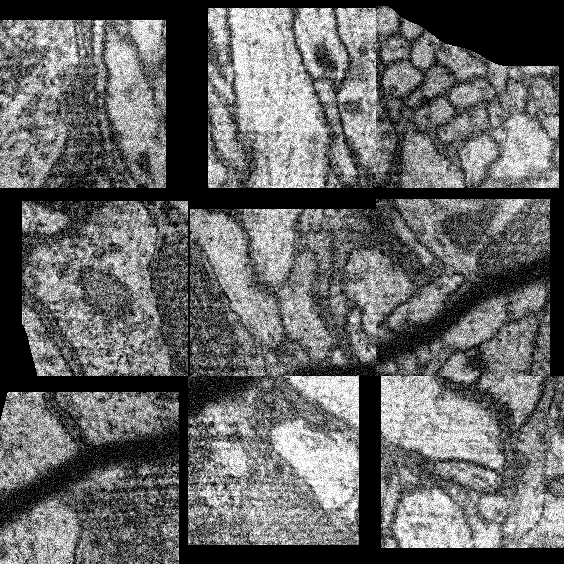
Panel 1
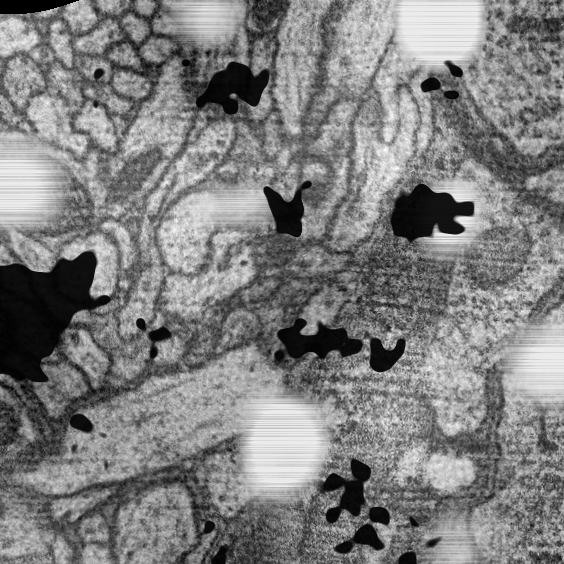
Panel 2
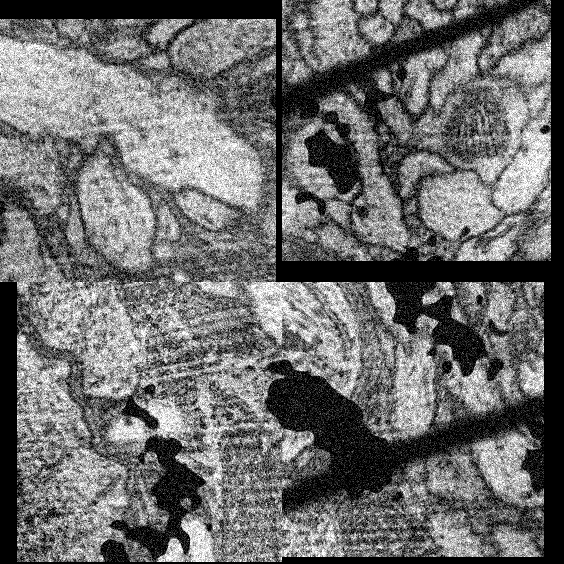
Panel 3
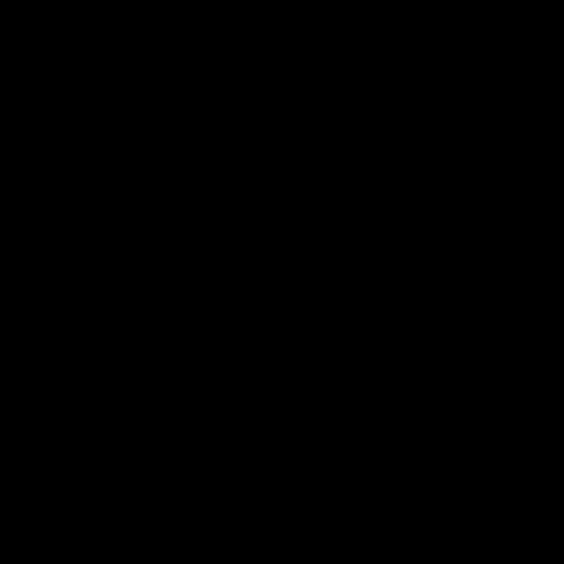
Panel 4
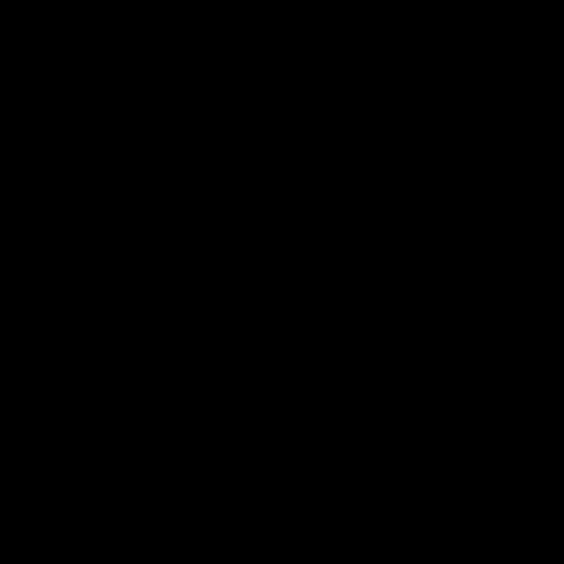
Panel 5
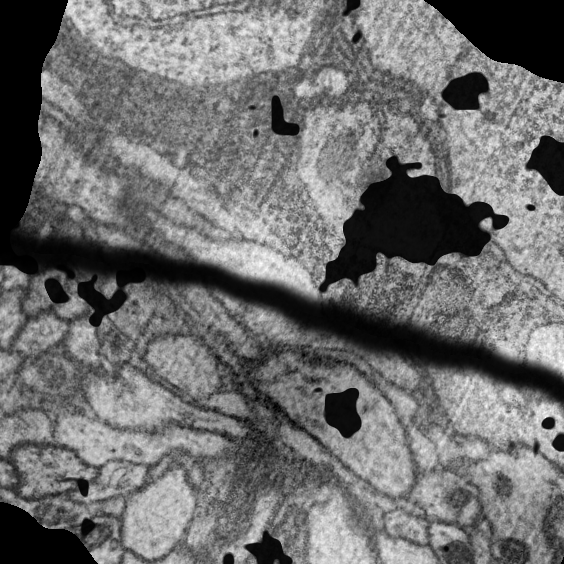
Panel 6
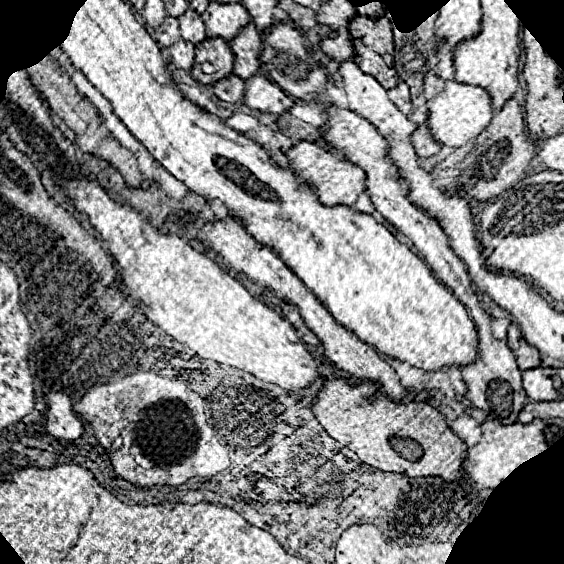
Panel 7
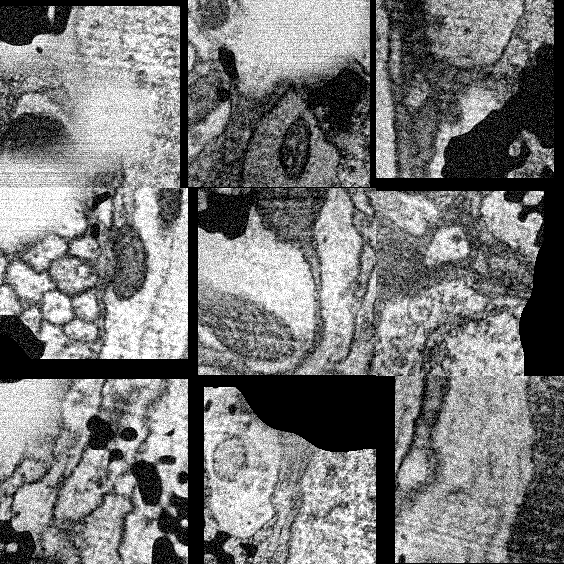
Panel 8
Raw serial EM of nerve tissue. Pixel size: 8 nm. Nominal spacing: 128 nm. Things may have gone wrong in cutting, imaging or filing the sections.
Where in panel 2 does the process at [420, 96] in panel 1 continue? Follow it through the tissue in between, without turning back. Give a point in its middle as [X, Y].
[124, 55]

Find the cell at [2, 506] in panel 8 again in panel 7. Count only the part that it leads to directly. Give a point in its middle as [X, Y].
[400, 95]

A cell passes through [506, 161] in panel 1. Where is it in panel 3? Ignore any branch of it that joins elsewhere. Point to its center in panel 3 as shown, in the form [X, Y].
[463, 64]

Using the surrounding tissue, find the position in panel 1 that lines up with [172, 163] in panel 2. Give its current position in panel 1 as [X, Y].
[395, 217]

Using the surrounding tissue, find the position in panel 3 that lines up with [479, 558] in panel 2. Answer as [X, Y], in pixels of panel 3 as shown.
[116, 509]

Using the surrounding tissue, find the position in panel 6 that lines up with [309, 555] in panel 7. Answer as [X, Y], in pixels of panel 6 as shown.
[540, 295]

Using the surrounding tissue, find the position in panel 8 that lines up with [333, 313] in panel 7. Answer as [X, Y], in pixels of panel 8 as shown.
[390, 84]

